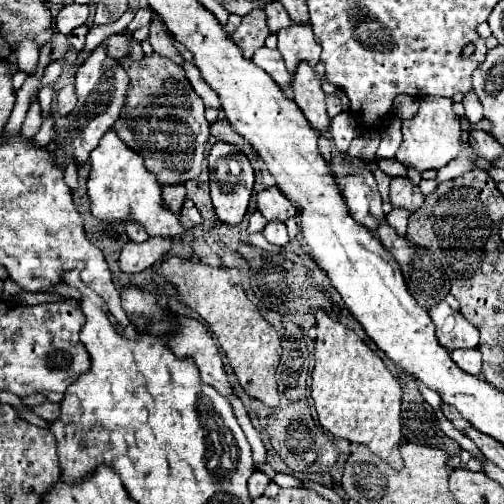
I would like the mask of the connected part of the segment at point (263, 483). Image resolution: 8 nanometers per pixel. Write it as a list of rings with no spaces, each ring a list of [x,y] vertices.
[[[255,471],[255,473],[251,475],[251,479],[249,479],[249,485],[247,485],[247,487],[249,487],[249,495],[251,495],[251,499],[261,497],[267,485],[269,485],[269,477],[263,475],[261,471]]]

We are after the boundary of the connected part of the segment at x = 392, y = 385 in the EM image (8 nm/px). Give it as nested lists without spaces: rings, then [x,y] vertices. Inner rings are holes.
[[[325,311],[315,313],[315,367],[311,399],[317,409],[319,423],[337,439],[363,443],[371,453],[379,455],[393,469],[403,469],[399,455],[401,435],[401,385],[385,367],[383,359],[373,353],[355,331],[333,321]]]

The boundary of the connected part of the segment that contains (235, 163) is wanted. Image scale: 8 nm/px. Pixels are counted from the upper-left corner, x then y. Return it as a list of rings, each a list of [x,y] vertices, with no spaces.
[[[221,141],[211,147],[211,153],[209,153],[207,161],[209,161],[209,185],[211,185],[213,209],[215,209],[221,223],[239,225],[243,221],[245,213],[247,213],[249,197],[251,197],[253,183],[255,183],[251,163],[243,153],[239,153],[239,149],[235,145],[221,143]]]

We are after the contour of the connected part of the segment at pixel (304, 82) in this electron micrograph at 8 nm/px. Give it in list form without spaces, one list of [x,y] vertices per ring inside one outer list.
[[[301,63],[297,67],[291,89],[293,89],[291,99],[299,105],[299,109],[307,117],[309,125],[319,133],[327,131],[331,119],[325,111],[325,93],[323,93],[321,83],[317,81],[315,71],[309,63]]]

